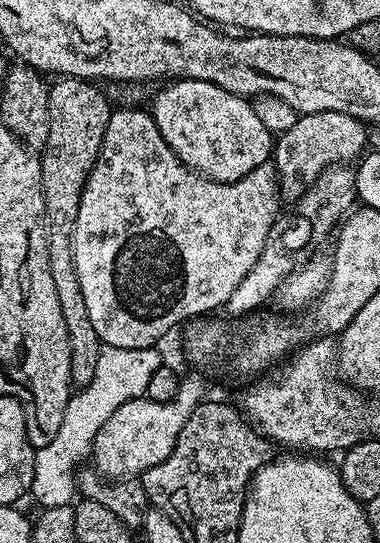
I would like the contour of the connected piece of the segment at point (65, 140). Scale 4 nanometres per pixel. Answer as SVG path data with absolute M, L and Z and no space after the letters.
M77 76L57 79L48 90L50 110L50 135L46 137L39 153L42 170L42 194L44 195L44 222L48 226L48 253L50 275L54 277L54 290L58 290L58 302L62 306L62 318L66 318L70 338L70 374L77 389L87 388L98 366L101 342L94 334L94 325L82 302L82 286L78 286L78 274L72 253L72 231L78 218L78 202L86 178L100 153L102 138L106 134L106 122L110 122L114 108L108 105L103 87L91 80L79 80Z

